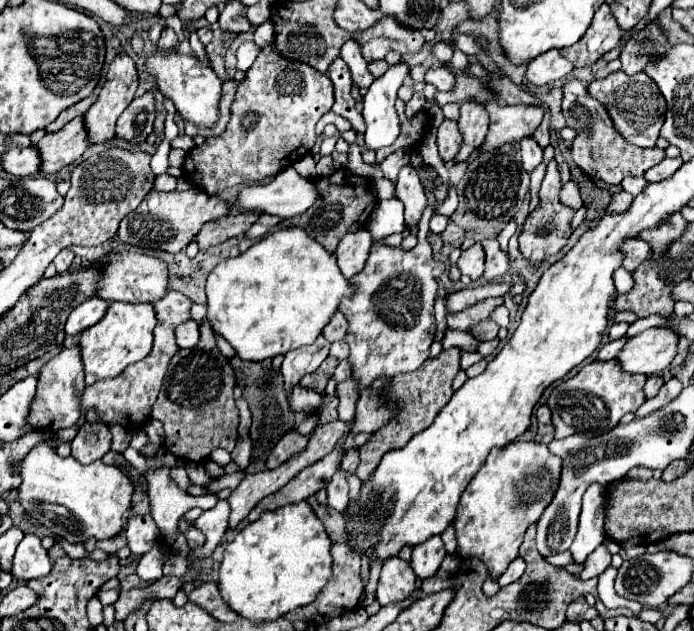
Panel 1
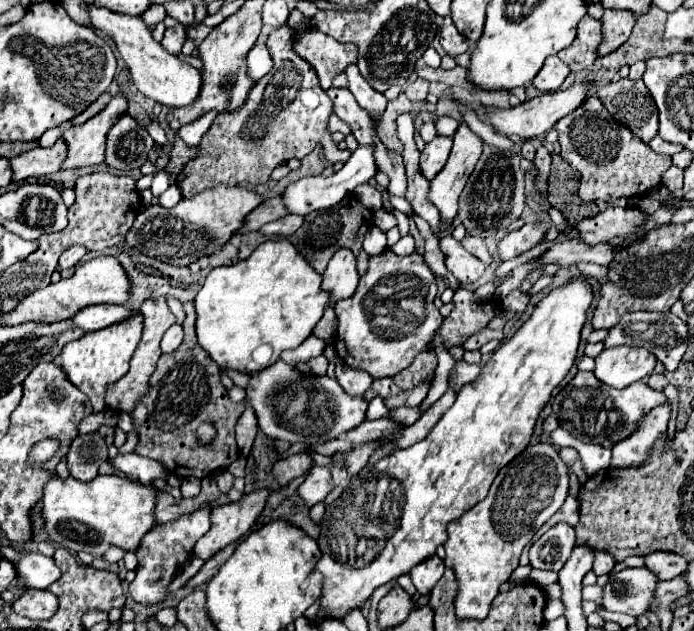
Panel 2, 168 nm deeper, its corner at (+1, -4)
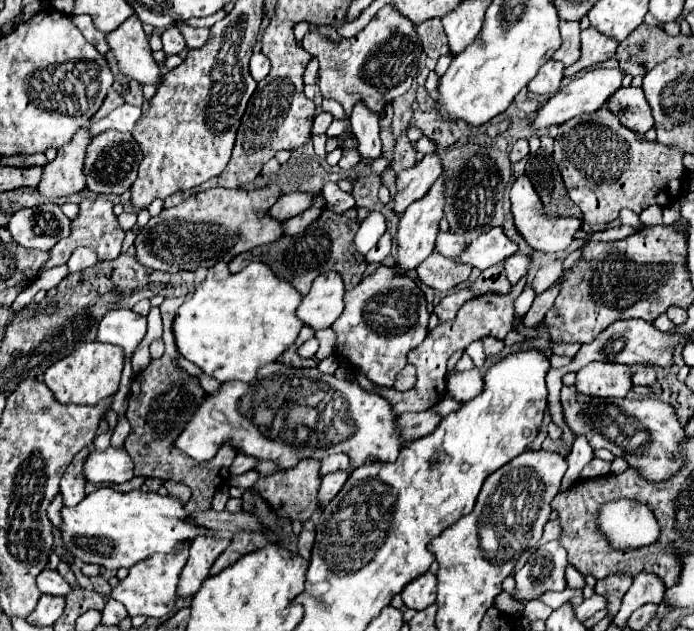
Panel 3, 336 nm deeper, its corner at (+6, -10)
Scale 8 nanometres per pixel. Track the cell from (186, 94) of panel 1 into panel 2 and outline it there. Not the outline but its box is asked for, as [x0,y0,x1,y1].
[87,4,203,108]

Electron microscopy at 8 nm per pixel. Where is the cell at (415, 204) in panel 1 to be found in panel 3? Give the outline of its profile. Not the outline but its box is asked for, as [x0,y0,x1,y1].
[312,112,332,134]

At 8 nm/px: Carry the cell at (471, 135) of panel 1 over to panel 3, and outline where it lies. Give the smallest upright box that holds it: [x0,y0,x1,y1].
[396,178,444,274]

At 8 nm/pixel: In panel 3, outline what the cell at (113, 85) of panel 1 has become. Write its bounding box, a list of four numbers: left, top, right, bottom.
[36,128,90,198]

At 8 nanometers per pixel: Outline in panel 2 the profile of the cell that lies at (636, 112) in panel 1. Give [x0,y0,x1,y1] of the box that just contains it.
[597,78,659,144]

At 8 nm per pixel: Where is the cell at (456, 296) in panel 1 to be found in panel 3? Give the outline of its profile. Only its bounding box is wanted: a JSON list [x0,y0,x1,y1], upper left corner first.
[502,254,530,284]

